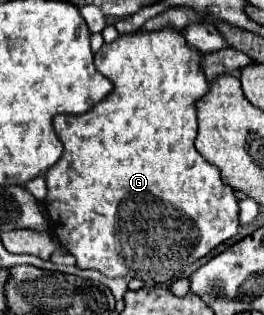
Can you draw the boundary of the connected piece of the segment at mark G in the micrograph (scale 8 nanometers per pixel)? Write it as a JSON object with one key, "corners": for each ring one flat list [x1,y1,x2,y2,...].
{"corners":[[162,28,162,30,154,30,154,32,144,32,138,30,134,34,124,34,118,36,114,42,104,44,96,54,94,54,94,66,96,70,106,76,112,84,114,90,108,98,104,98,102,102,98,102,92,110,78,114,78,116,68,116,68,114,60,114,54,118,54,130,58,134,58,138,64,144,64,152,62,158,46,172,46,184,48,184,48,198,46,198,46,210,54,228,54,234,58,236,60,244,76,258,76,266,78,268,92,268,102,272,104,276,116,278,116,276,132,276,132,278,140,278,144,282,154,282,154,284,166,284,172,282,186,266,190,266,192,262,204,258,206,254,210,254,218,244,226,242,228,238,238,234,240,222,238,222,238,200,234,196,234,190,230,186,226,186,220,178,220,172,206,162,198,150,194,148,194,138,196,138,196,102,200,98,204,98,204,94,210,90,210,82,204,76,202,70,202,54,200,50,192,48,186,40,182,32,176,32,172,28]]}

